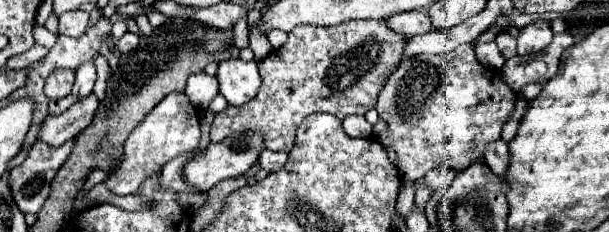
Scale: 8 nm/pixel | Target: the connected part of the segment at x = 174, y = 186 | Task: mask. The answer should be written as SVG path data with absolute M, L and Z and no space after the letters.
M189 152L189 154L179 154L177 158L169 160L165 166L163 166L163 176L161 176L161 186L163 188L171 188L171 190L177 190L177 192L193 192L195 188L189 186L183 178L183 168L185 164L195 156L195 152Z

